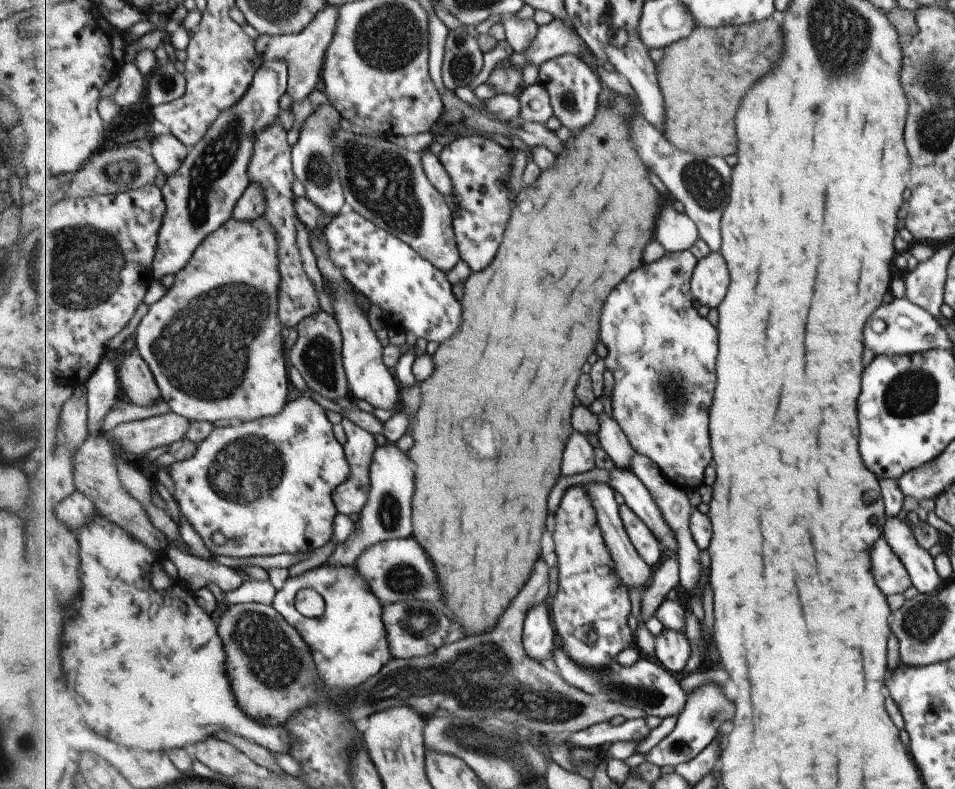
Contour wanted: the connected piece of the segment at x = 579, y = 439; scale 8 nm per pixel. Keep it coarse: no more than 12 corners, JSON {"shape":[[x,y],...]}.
{"shape":[[573,431],[563,478],[597,468],[586,434]]}

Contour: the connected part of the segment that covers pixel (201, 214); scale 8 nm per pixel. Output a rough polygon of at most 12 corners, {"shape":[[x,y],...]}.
{"shape":[[265,59],[162,186],[154,278],[181,272],[250,187],[288,92]]}

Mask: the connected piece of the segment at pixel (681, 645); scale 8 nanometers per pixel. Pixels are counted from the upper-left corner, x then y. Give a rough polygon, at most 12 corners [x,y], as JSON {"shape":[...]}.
{"shape":[[664,627],[656,636],[655,659],[683,676],[691,656],[685,632]]}

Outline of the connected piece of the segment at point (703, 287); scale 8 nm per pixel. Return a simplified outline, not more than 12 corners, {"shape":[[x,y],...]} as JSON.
{"shape":[[711,251],[691,280],[698,304],[717,309],[727,296],[729,265]]}

